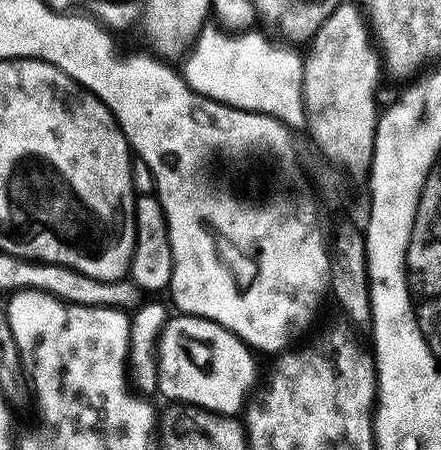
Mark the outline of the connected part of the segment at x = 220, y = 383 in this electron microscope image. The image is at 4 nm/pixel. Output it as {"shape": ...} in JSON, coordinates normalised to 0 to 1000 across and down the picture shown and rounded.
{"shape":[[[397,698],[379,713],[370,740],[361,744],[361,867],[358,878],[381,880],[381,891],[435,898],[440,907],[463,907],[497,916],[503,924],[533,924],[556,907],[551,887],[578,853],[578,800],[571,776],[542,749],[531,747],[510,724],[454,702]]]}

